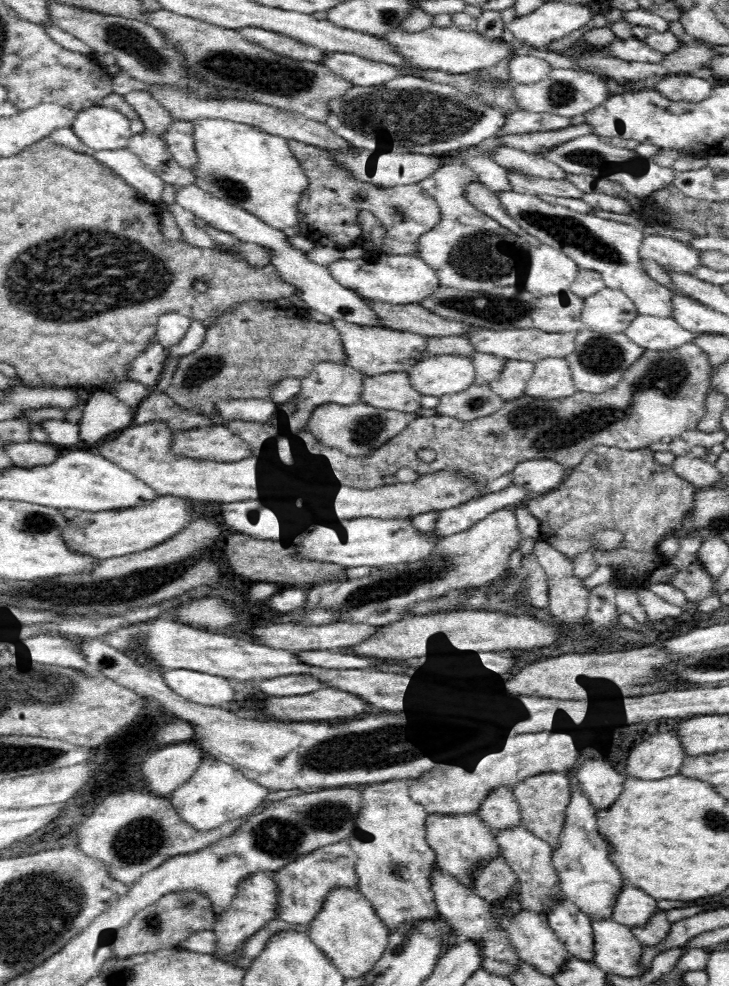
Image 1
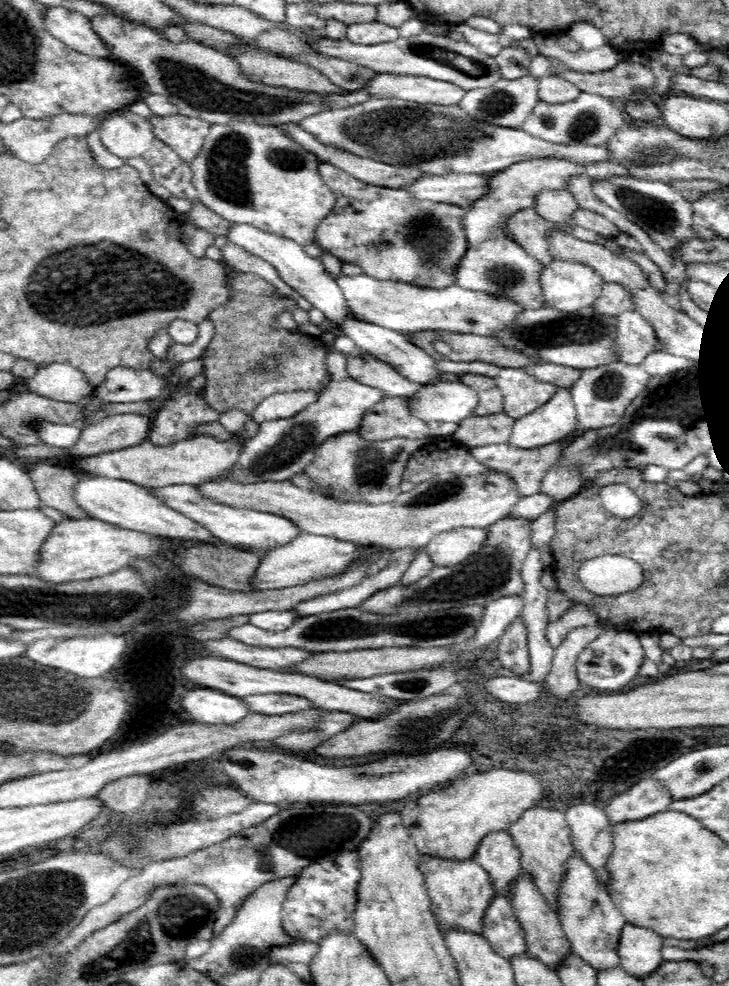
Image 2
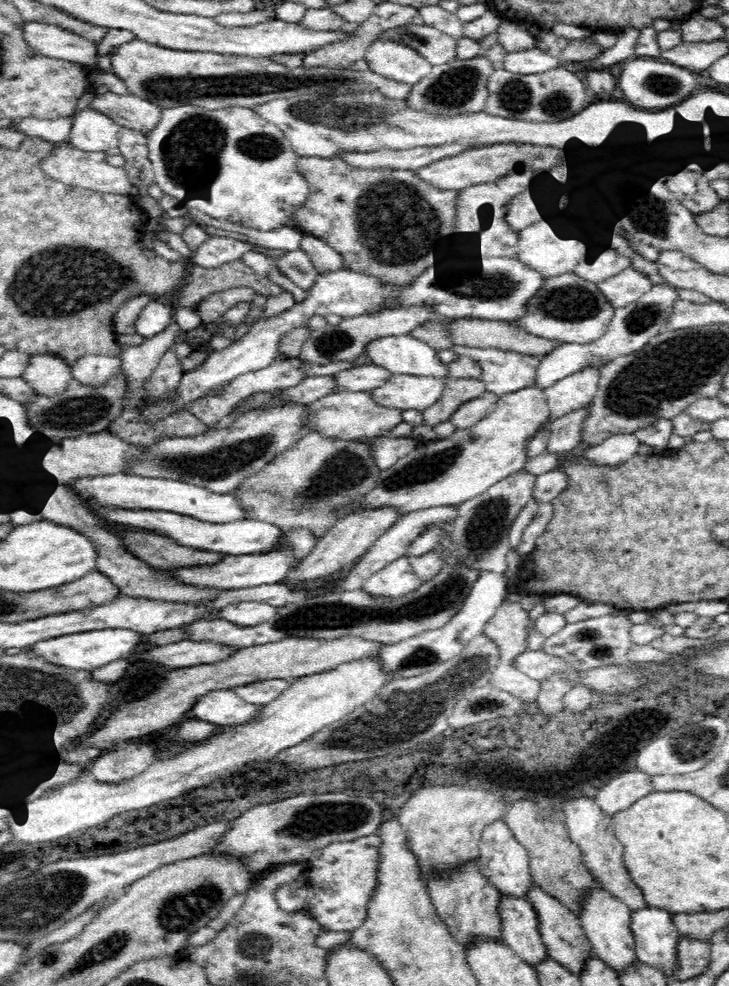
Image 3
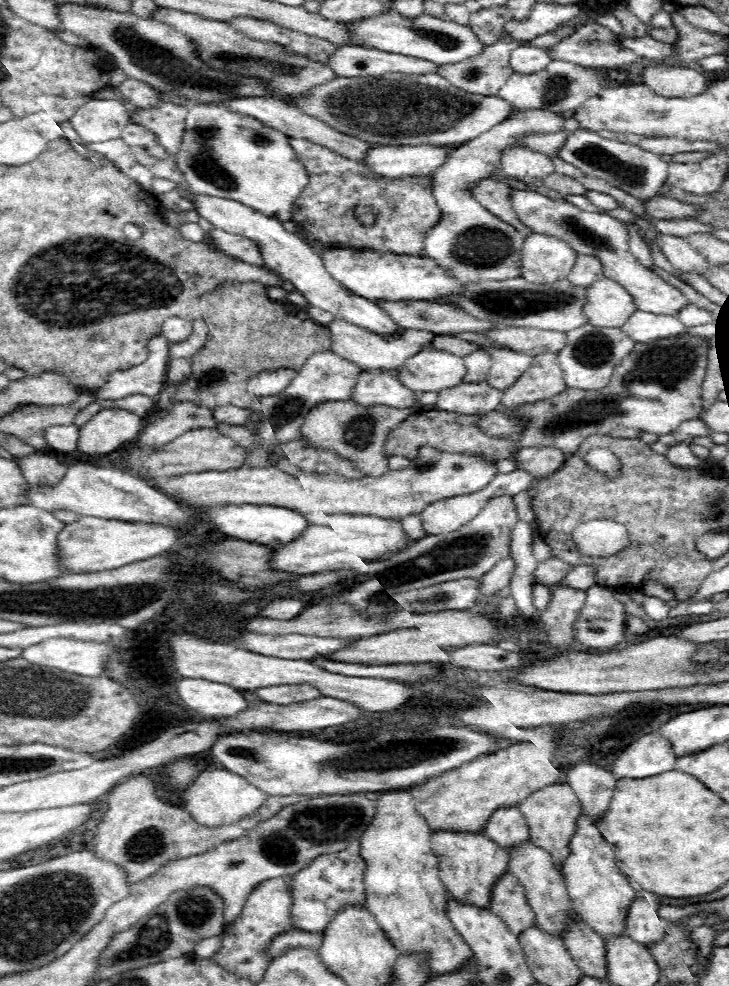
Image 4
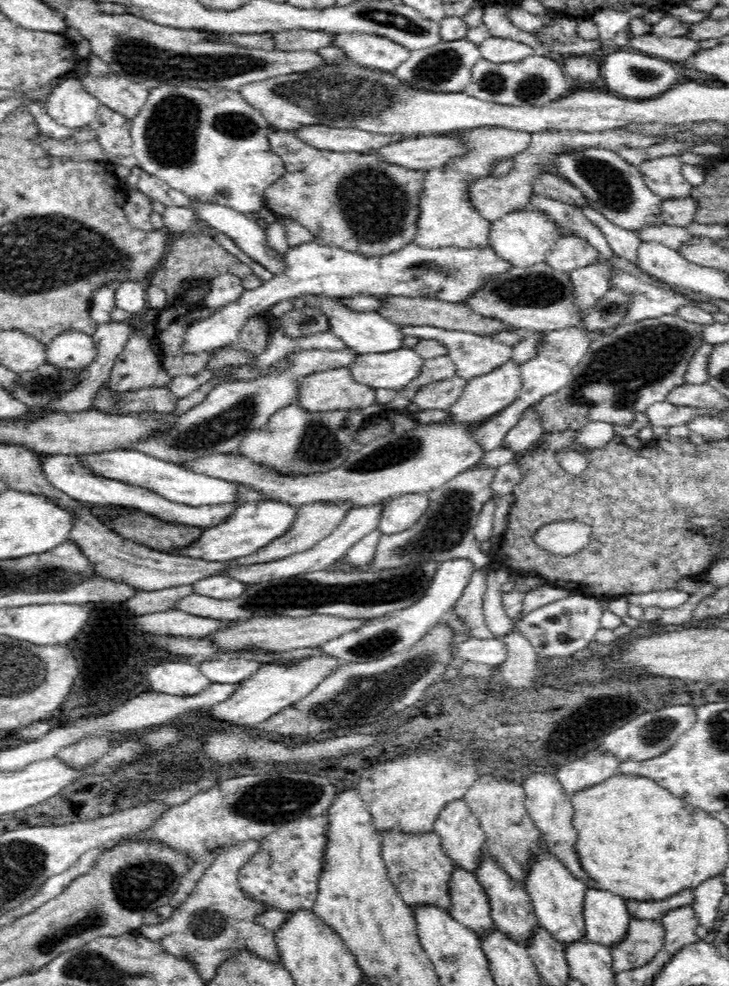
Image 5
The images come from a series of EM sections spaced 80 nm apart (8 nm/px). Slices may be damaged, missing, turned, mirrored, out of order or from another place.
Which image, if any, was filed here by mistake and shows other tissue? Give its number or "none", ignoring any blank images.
none

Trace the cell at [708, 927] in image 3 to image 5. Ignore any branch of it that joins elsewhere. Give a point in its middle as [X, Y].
[644, 910]

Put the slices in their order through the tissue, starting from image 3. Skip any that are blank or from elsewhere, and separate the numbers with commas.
3, 5, 2, 4, 1

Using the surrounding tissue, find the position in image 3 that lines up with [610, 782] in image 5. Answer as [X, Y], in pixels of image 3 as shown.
[650, 793]

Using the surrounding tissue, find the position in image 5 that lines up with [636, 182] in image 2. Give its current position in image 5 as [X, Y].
[581, 142]

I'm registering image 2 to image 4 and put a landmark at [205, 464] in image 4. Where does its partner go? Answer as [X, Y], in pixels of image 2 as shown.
[208, 470]

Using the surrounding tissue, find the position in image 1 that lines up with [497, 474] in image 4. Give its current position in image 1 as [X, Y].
[502, 481]

